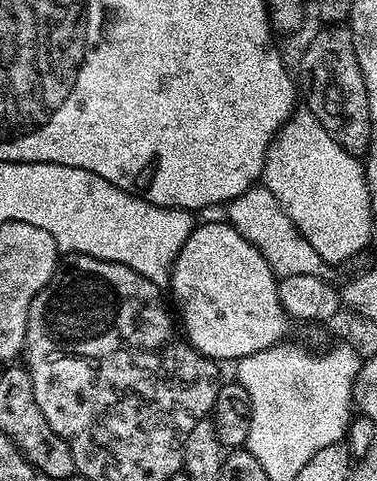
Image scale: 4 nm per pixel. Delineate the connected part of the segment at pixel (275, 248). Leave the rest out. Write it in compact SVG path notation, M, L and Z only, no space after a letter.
M258 183L243 191L243 195L228 202L228 209L228 224L233 225L235 231L239 231L239 235L243 235L243 239L247 239L251 247L255 247L263 255L263 259L267 259L271 271L278 279L291 275L315 275L326 279L334 276L334 266L328 265L319 255L319 251L315 251L315 247L311 247L307 239L303 239L295 223L287 219L287 211L279 207L279 199L275 199L275 195L271 195L271 191L264 184Z

